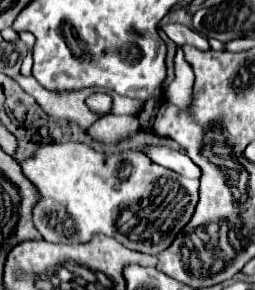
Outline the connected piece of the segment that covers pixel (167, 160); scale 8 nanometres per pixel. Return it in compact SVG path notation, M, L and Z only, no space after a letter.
M147 145L147 147L143 147L143 153L157 165L163 165L183 177L199 179L199 167L181 151L175 151L165 145Z

